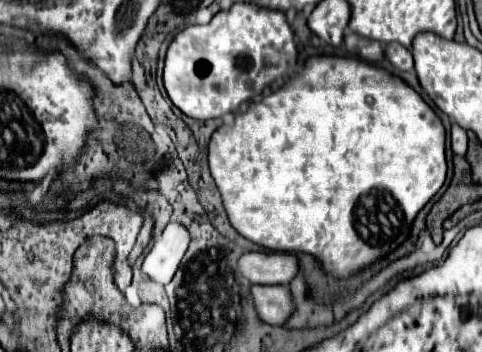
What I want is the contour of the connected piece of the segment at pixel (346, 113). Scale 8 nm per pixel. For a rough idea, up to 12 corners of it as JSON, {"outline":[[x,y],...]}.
{"outline":[[309,57],[209,141],[231,225],[349,277],[443,187],[401,77]]}

